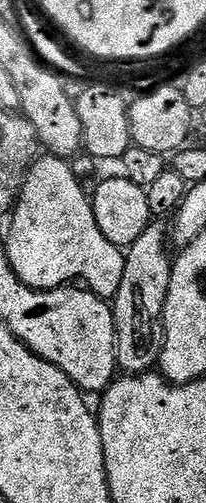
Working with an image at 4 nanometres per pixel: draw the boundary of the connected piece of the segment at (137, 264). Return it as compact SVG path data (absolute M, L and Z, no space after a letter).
M150 223L127 247L125 254L126 267L124 268L123 283L119 286L117 296L112 299L113 322L117 328L117 368L122 374L136 375L150 372L161 360L161 348L165 342L165 304L167 303L167 291L171 287L171 275L173 274L174 258L169 257L170 242L167 233L160 229L160 224Z

